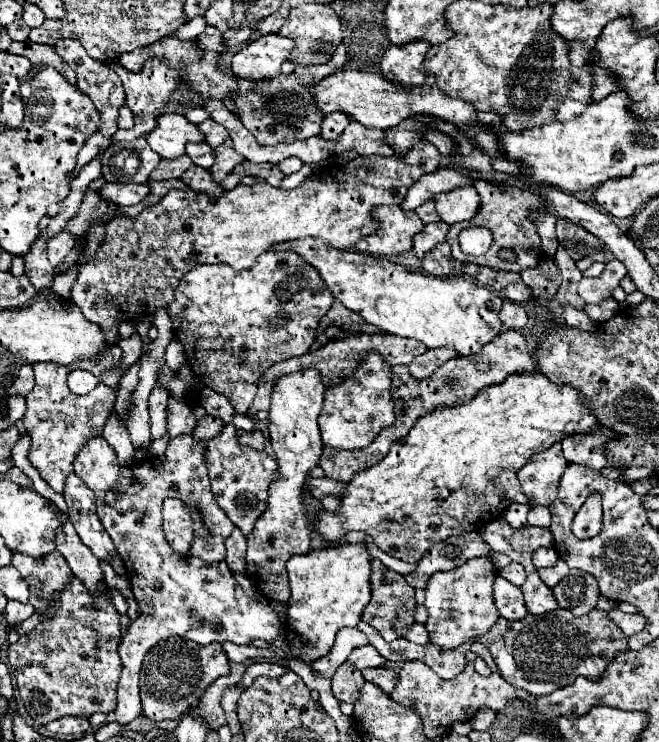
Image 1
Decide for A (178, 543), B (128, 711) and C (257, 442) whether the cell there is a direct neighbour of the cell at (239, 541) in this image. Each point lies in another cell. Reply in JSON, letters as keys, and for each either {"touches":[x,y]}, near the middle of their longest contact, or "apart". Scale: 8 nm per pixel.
{"A":"apart","B":{"touches":[225,551]},"C":"apart"}

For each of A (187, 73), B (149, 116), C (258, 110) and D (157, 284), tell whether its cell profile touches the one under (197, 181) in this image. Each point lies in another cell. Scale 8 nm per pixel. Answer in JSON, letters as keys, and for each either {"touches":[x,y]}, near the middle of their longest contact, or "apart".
{"A":"apart","B":"apart","C":"apart","D":{"touches":[204,194]}}

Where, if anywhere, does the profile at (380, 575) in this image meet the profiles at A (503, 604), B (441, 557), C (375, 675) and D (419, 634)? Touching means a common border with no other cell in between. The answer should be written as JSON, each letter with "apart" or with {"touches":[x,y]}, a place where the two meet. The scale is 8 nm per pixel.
{"A":"apart","B":{"touches":[407,583]},"C":"apart","D":{"touches":[409,629]}}

